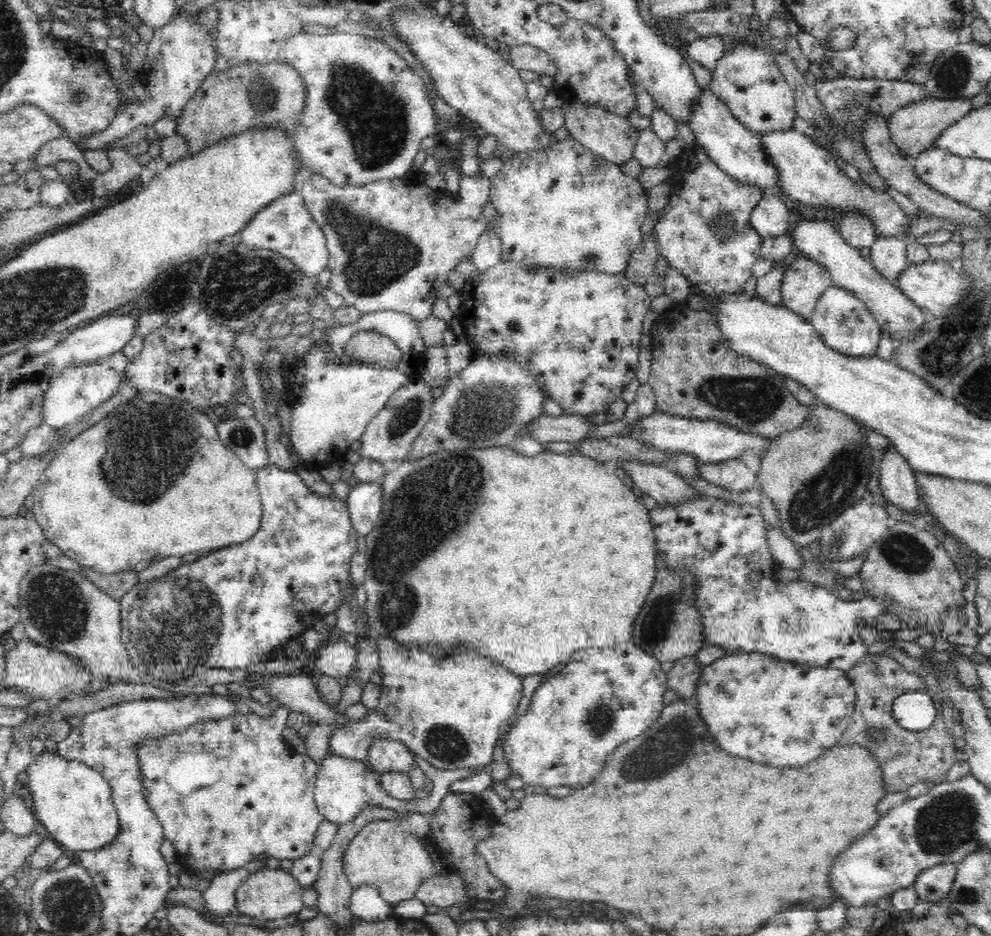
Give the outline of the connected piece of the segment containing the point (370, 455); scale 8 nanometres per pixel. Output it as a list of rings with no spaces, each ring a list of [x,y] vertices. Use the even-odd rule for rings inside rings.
[[[410,375],[407,386],[400,388],[396,395],[390,397],[386,408],[382,408],[367,424],[361,436],[361,456],[379,462],[385,468],[391,468],[408,459],[422,428],[430,420],[436,395],[437,393],[426,387],[426,382],[422,378]]]

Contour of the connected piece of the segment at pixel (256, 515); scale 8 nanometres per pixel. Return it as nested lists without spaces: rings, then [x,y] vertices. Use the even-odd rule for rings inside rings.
[[[151,391],[142,392],[136,399],[111,412],[106,418],[78,434],[70,440],[60,452],[54,454],[52,462],[40,476],[40,484],[33,492],[32,516],[40,523],[44,535],[54,542],[62,554],[76,560],[84,567],[96,569],[101,573],[115,573],[135,570],[142,562],[150,563],[154,556],[184,556],[202,550],[218,551],[218,548],[243,543],[258,532],[261,524],[263,508],[257,487],[256,470],[244,464],[232,449],[223,444],[217,429],[217,419],[210,412],[199,410],[190,401],[164,396]],[[190,468],[196,468],[198,478],[182,478],[190,476]]]

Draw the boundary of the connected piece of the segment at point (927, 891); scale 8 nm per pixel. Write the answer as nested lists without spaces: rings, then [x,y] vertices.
[[[949,863],[922,872],[914,882],[918,900],[932,903],[937,907],[942,898],[949,896],[958,870],[958,865]]]

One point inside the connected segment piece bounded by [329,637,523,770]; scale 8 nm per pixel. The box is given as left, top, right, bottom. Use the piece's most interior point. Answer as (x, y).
(449, 711)

